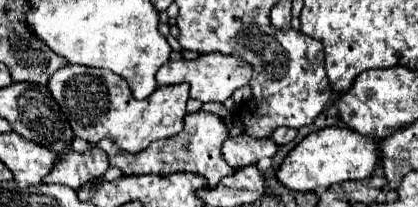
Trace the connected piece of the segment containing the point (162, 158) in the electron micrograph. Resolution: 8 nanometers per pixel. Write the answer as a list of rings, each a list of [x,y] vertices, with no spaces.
[[[199,110],[199,112],[185,116],[185,128],[179,134],[157,140],[147,150],[141,150],[139,154],[127,154],[125,150],[119,150],[115,142],[111,140],[99,142],[99,148],[105,150],[111,166],[117,166],[125,176],[141,176],[141,174],[161,174],[161,176],[165,174],[167,176],[175,172],[191,172],[191,174],[201,174],[203,178],[207,178],[209,188],[215,188],[223,176],[229,176],[235,172],[231,170],[231,166],[227,166],[221,154],[221,146],[227,138],[229,138],[229,130],[225,122],[217,114]]]

